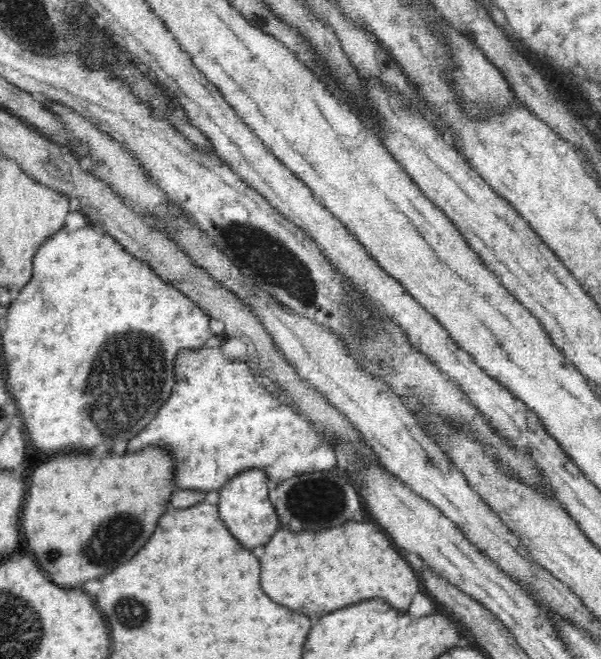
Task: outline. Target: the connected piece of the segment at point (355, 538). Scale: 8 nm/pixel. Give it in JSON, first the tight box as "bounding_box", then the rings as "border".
{"bounding_box":[262,522,420,616],"border":[[[346,522],[336,528],[326,530],[300,530],[294,532],[290,528],[282,528],[272,535],[264,546],[262,562],[262,586],[264,592],[280,604],[288,604],[294,610],[306,610],[308,616],[324,616],[352,602],[360,602],[364,598],[388,598],[392,606],[398,610],[408,610],[414,595],[420,590],[419,571],[410,559],[393,544],[386,530],[378,522]]]}

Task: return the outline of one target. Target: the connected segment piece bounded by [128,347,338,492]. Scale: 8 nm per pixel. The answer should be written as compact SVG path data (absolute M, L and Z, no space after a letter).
M219 347L186 349L180 351L179 356L176 394L172 391L170 402L158 410L156 418L144 430L140 430L128 446L128 452L158 444L167 448L172 446L172 450L176 450L175 458L178 458L178 488L218 491L229 478L252 467L264 467L274 488L293 476L334 470L338 466L333 443L326 440L318 429L314 429L311 420L302 417L295 407L273 392L273 388L263 386L257 380L258 373L252 370L247 361L228 358Z

